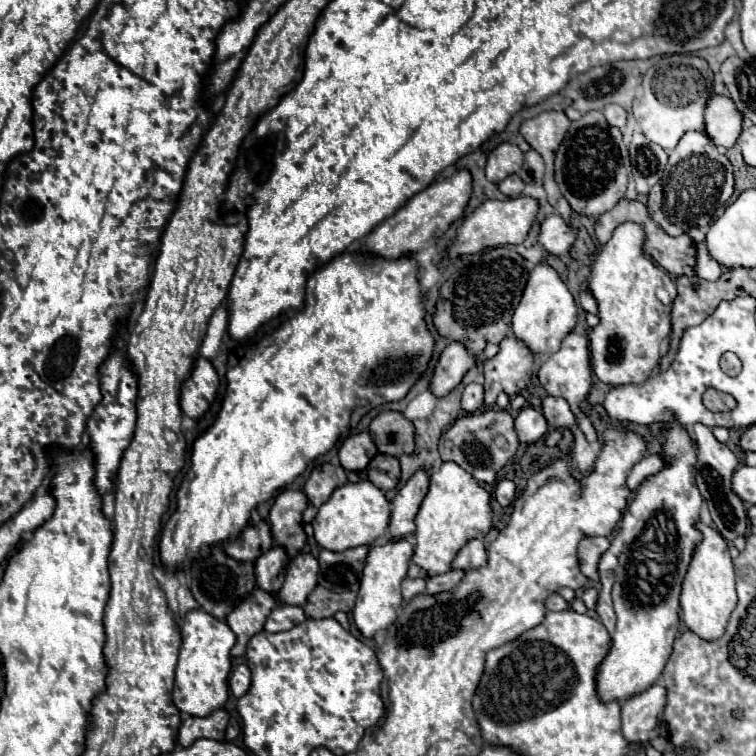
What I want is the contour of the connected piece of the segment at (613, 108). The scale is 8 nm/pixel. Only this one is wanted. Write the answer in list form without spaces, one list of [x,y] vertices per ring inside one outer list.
[[[607,104],[605,110],[603,110],[603,114],[605,114],[605,118],[607,118],[607,122],[609,122],[611,126],[623,128],[625,122],[627,122],[627,112],[625,112],[619,104]]]

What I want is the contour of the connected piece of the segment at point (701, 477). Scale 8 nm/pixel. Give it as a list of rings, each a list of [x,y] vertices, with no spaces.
[[[705,424],[693,426],[693,438],[697,442],[697,488],[709,504],[715,528],[729,542],[735,540],[737,536],[745,536],[745,532],[747,532],[747,510],[745,510],[743,500],[739,496],[735,496],[733,490],[731,490],[731,474],[737,468],[735,454],[725,444],[721,444],[713,436],[711,428],[707,428]]]

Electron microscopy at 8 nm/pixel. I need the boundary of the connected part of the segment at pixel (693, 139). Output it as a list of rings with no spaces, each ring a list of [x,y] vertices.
[[[687,132],[675,150],[669,152],[667,168],[661,180],[647,194],[647,208],[655,224],[669,236],[679,236],[695,228],[707,228],[719,208],[733,194],[733,166],[705,132]]]

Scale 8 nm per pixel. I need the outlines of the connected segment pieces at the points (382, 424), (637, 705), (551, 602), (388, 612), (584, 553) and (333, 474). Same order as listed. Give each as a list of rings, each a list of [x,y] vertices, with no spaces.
[[[381,412],[371,422],[369,434],[381,454],[399,458],[413,452],[413,424],[401,412]]]
[[[653,684],[649,690],[621,704],[621,732],[629,744],[645,744],[659,736],[665,706],[665,688]]]
[[[551,594],[545,598],[545,608],[547,610],[567,610],[569,604],[559,594]]]
[[[405,538],[397,542],[389,540],[387,544],[381,544],[381,546],[377,544],[371,546],[365,568],[363,568],[363,576],[361,576],[359,598],[353,608],[355,624],[365,638],[371,638],[377,630],[391,626],[393,620],[397,618],[397,608],[401,604],[401,580],[407,574],[411,556],[413,556],[413,544]]]
[[[585,536],[579,544],[579,568],[593,582],[599,582],[597,564],[599,564],[601,554],[607,548],[609,548],[609,538],[607,536]]]
[[[323,464],[311,472],[309,480],[305,482],[303,492],[309,498],[309,504],[319,508],[331,496],[331,492],[341,484],[347,484],[345,470],[341,466]]]

